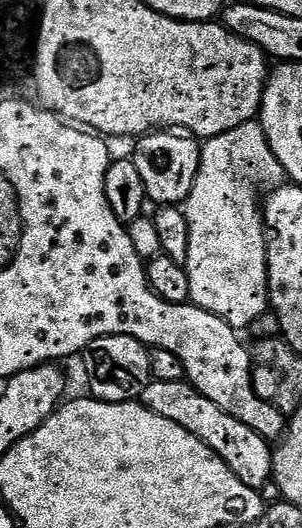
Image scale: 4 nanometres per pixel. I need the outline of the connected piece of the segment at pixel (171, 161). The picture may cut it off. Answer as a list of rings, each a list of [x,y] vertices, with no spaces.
[[[151,131],[137,138],[132,159],[140,179],[144,179],[144,191],[155,206],[181,206],[196,183],[196,171],[200,167],[202,145],[193,136],[178,131]]]

